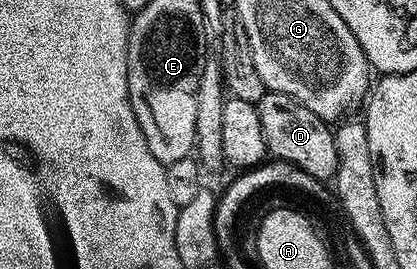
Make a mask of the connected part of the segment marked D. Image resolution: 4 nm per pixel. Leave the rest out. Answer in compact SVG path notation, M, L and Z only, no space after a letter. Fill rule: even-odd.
M269 91L259 100L258 106L268 154L272 158L296 165L298 169L304 169L318 181L330 182L339 169L339 151L332 126L309 111L309 107L284 93Z

